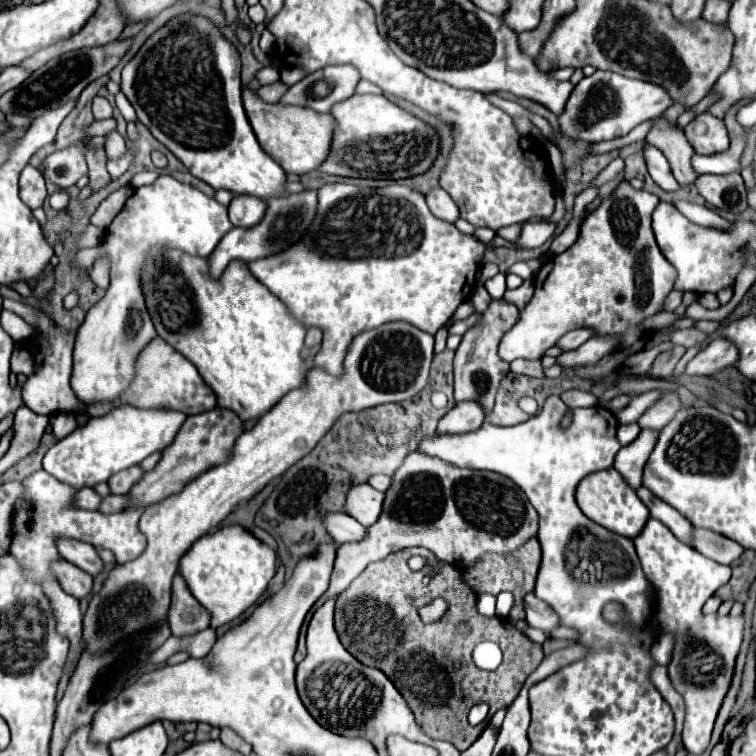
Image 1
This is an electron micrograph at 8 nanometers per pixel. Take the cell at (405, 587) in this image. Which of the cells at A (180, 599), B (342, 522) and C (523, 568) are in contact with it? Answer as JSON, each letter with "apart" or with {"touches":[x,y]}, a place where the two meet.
{"A":"apart","B":"apart","C":{"touches":[468,583]}}

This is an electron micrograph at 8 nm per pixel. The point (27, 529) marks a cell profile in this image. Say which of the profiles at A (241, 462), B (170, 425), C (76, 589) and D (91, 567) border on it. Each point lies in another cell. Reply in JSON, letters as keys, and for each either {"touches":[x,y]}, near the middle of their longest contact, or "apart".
{"A":{"touches":[146,540]},"B":{"touches":[59,479]},"C":{"touches":[59,583]},"D":{"touches":[73,540]}}

